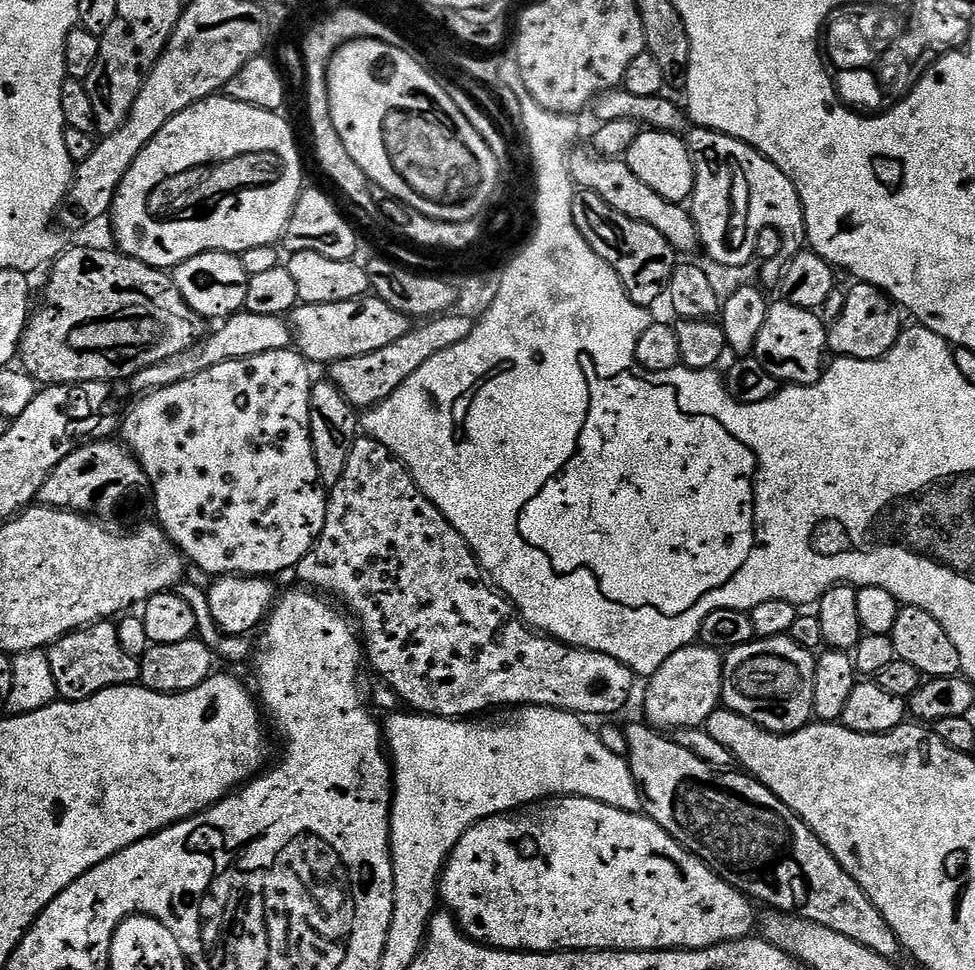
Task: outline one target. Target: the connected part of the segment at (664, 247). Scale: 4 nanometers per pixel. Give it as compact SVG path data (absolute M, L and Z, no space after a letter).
M577 191L572 197L572 209L574 222L582 238L590 242L598 258L606 258L606 262L610 262L637 309L645 310L659 296L661 299L665 295L672 271L678 263L678 254L672 249L670 242L666 242L666 238L662 238L662 234L654 230L654 226L646 226L646 222L618 214L614 206L606 206L606 202L602 202L602 198L598 198L598 194L593 192Z

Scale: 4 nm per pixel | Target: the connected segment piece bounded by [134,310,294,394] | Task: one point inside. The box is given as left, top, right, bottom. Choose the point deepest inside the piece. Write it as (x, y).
(244, 335)

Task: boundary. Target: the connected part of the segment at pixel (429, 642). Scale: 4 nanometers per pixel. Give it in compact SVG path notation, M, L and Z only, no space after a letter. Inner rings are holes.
M367 434L356 439L350 450L350 458L346 462L346 470L342 474L342 478L336 484L331 485L326 522L322 534L316 540L315 548L306 554L306 558L298 561L294 569L294 576L300 579L297 581L301 585L311 586L317 593L327 594L329 597L335 598L351 613L362 633L367 663L369 665L372 663L373 670L380 675L377 677L382 678L383 683L391 686L392 691L400 696L401 701L405 705L409 704L407 707L413 713L425 716L472 718L475 717L472 716L475 712L484 712L487 708L500 708L503 704L512 704L511 706L560 708L563 712L571 712L581 718L589 718L588 716L612 718L615 712L620 712L627 706L632 696L636 675L625 664L618 662L616 658L585 648L575 648L560 640L537 634L529 628L520 619L511 600L486 579L484 571L480 568L480 563L476 561L476 556L462 538L462 534L458 534L458 530L454 530L454 526L450 526L450 522L446 522L442 513L425 498L422 490L418 490L418 486L412 481L412 475L409 474L401 460L396 459L389 448L382 446L382 442L372 439Z

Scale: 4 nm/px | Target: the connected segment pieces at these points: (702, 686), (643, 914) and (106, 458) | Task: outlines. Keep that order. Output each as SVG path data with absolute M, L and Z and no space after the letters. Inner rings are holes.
M699 642L687 644L682 650L670 654L654 675L647 677L643 719L657 730L704 728L710 714L721 707L723 673L724 656L717 649L707 648Z
M557 796L555 798L549 798L511 814L491 816L482 822L478 822L473 828L468 828L466 834L462 834L458 846L454 846L454 850L448 855L448 861L444 863L444 870L440 874L438 896L442 901L443 907L455 916L456 923L460 925L464 935L469 940L487 944L490 948L502 948L506 952L607 952L609 950L613 952L670 952L673 950L691 950L693 948L709 948L715 944L724 944L727 940L742 940L751 937L753 935L752 927L755 924L757 927L758 924L758 916L756 920L756 912L752 909L755 908L753 901L749 900L747 896L743 896L736 888L730 887L713 868L703 864L694 853L687 852L679 842L674 838L670 838L670 834L666 834L666 830L662 830L662 826L658 826L658 822L654 822L646 814L618 810L614 806L606 806L602 802L591 800L590 798L582 798L581 796Z
M107 438L81 444L42 482L39 503L45 508L60 508L63 512L78 512L89 518L112 522L115 516L124 516L144 503L149 503L152 485L136 457L123 443Z

